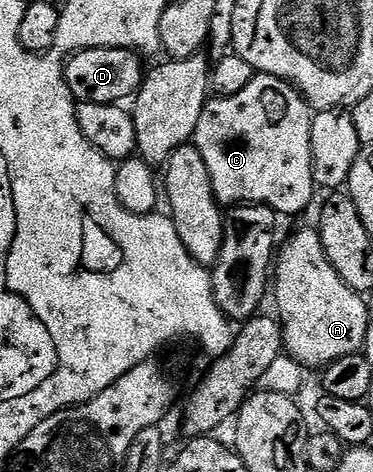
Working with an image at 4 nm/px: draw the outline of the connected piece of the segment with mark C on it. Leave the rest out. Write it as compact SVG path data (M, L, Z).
M258 72L250 76L247 87L239 95L214 96L206 100L203 115L199 115L197 130L193 132L192 144L196 145L207 171L211 175L213 194L225 207L242 203L266 205L278 215L301 213L313 201L315 186L311 167L311 123L313 113L299 90L281 77Z

